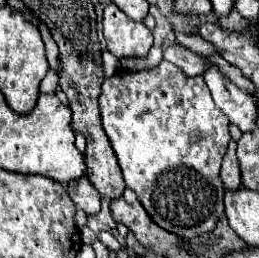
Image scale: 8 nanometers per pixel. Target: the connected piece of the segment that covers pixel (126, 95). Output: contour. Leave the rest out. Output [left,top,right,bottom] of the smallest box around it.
[100,60,230,238]

